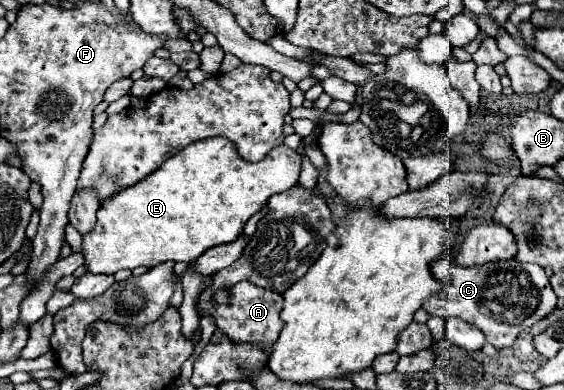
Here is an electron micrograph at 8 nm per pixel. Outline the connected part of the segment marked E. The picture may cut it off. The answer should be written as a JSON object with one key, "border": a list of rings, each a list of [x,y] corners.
{"border":[[[227,138],[193,142],[167,158],[147,180],[123,188],[111,200],[101,200],[95,228],[83,234],[85,268],[93,274],[115,274],[121,268],[153,268],[167,260],[191,264],[207,248],[233,242],[249,216],[273,194],[297,184],[299,170],[299,152],[285,146],[253,164],[243,160]]]}

